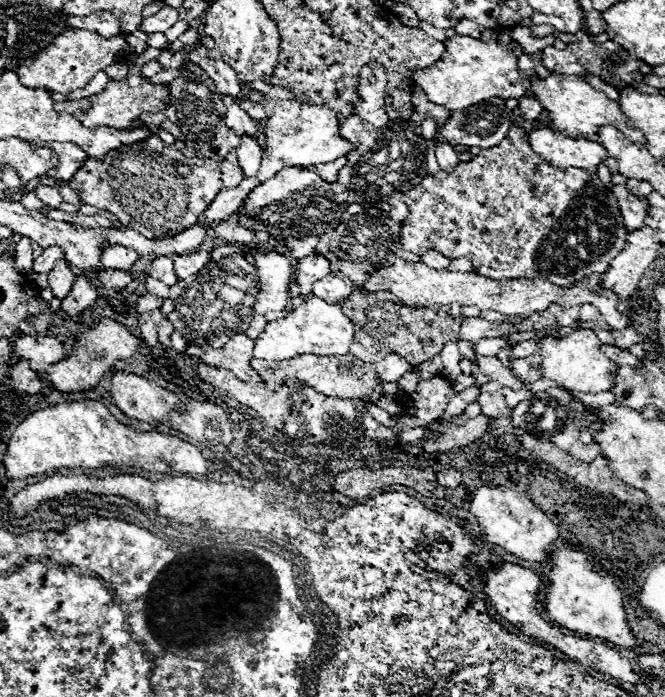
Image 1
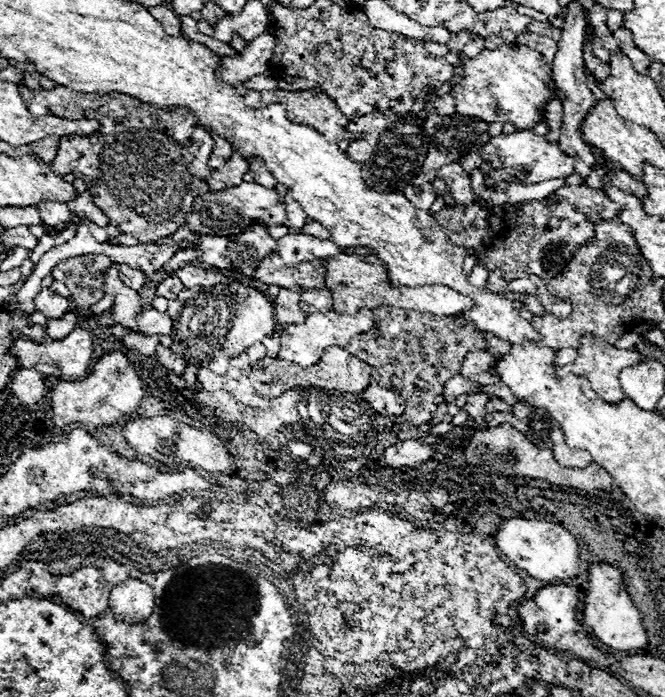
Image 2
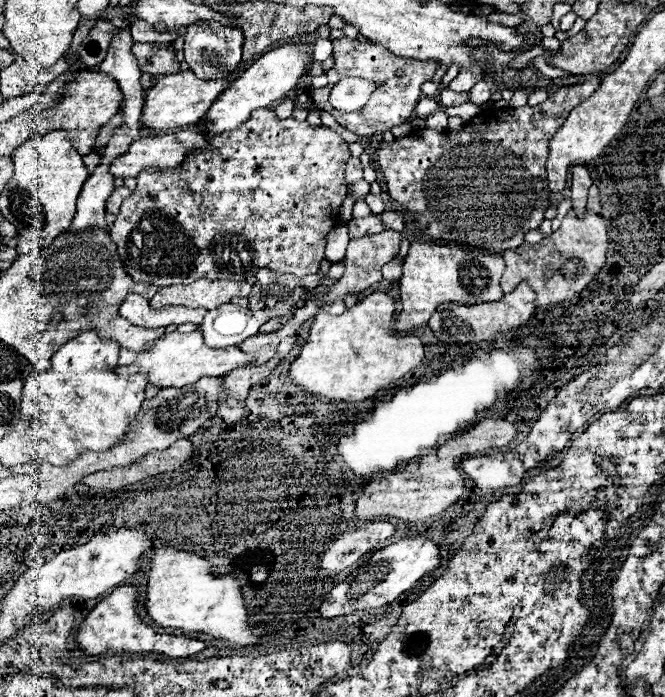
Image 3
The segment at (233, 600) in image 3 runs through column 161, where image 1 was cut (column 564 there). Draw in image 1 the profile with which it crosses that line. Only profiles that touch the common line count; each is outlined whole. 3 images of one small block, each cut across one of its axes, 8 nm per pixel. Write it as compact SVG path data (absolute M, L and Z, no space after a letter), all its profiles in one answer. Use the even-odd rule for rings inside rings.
M562 548L552 554L546 612L554 622L574 632L598 636L624 648L636 646L636 636L632 634L632 628L628 624L620 590L614 588L614 580L602 568L602 564L598 564L596 560L592 560L592 556L584 552Z

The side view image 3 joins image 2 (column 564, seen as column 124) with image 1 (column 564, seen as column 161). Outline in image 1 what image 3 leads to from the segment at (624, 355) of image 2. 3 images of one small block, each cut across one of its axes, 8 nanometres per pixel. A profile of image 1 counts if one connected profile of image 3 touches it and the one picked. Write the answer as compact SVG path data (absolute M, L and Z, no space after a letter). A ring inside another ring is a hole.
M574 330L572 334L568 334L560 340L554 340L552 336L544 336L540 346L530 340L524 340L516 348L512 348L512 356L524 358L530 354L540 354L544 378L558 382L566 390L580 390L586 394L598 394L598 392L612 390L614 376L610 376L610 372L618 370L618 366L600 352L600 346L602 346L602 342L598 340L598 336L592 330Z

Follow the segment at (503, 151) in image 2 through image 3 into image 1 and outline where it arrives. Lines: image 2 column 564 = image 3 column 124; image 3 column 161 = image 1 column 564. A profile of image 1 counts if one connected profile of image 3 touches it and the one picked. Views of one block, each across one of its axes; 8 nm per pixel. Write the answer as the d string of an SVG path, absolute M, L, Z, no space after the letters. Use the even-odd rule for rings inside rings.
M552 128L532 130L528 134L528 142L534 154L544 156L544 160L558 168L582 168L586 172L596 172L598 164L602 164L606 150L598 142L590 142L584 138L568 138Z

